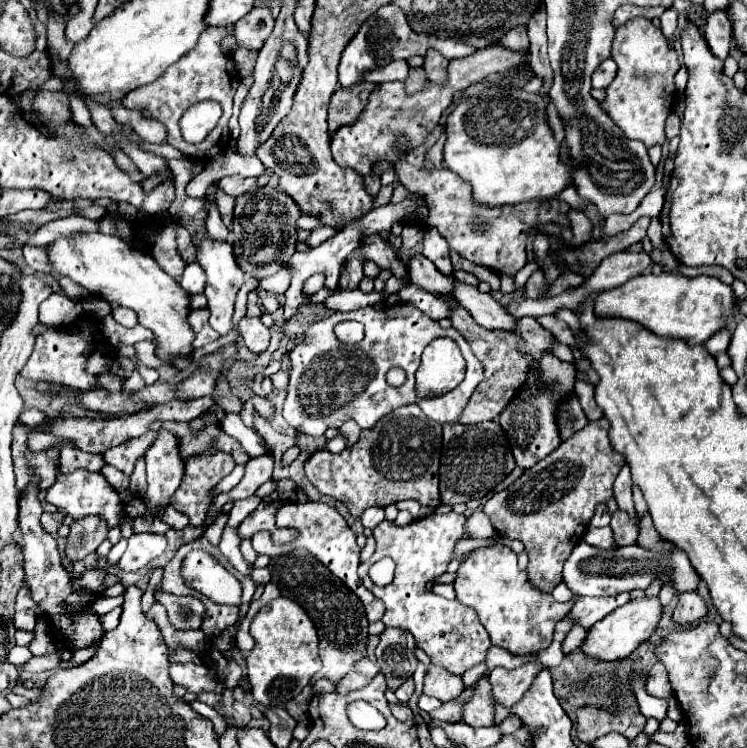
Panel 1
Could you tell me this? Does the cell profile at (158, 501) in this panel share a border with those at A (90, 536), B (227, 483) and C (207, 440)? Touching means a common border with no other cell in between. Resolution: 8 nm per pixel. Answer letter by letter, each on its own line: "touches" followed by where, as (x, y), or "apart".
A: apart
B: apart
C: touches (178, 451)

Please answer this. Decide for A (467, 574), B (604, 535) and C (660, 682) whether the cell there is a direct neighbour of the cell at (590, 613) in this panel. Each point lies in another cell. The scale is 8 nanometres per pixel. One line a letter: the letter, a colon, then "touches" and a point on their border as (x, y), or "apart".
A: touches (570, 609)
B: apart
C: apart

